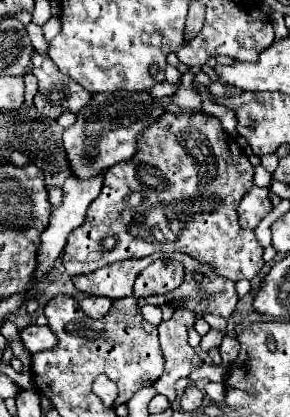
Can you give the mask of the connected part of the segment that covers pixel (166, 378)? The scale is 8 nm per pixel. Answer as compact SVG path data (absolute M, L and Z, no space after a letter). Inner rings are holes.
M176 309L172 319L163 320L158 326L158 335L164 359L166 359L166 369L162 377L158 379L156 391L166 395L170 401L174 401L176 391L174 391L174 381L180 377L188 377L194 369L204 365L204 361L196 355L196 351L188 345L188 331L196 321L196 314L190 311Z

